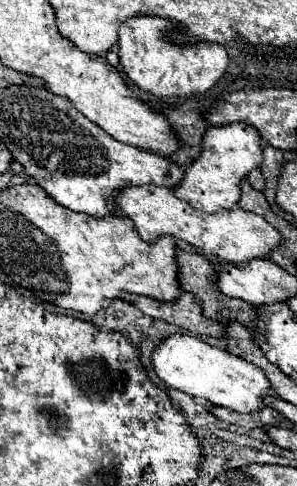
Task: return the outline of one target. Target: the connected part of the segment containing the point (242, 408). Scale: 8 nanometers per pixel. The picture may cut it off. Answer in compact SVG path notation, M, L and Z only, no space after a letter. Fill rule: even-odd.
M176 333L164 339L156 347L152 363L158 377L172 389L188 393L192 397L204 397L214 405L228 407L238 413L256 413L264 407L266 397L276 395L276 391L272 389L268 377L260 367L254 367L246 359L232 355L224 349L212 347L206 341L192 335Z

